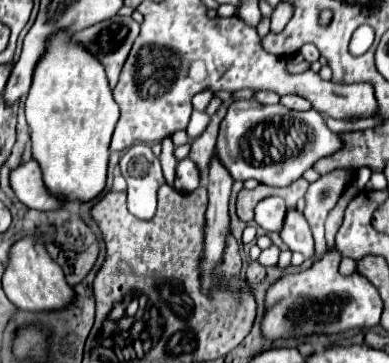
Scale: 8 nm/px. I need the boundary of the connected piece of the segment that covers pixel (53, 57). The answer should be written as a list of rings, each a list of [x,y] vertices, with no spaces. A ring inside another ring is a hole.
[[[59,33],[51,37],[51,43],[47,45],[47,55],[43,55],[39,67],[35,69],[35,79],[25,101],[25,115],[31,127],[31,153],[43,173],[43,183],[47,191],[63,199],[65,203],[87,203],[97,199],[107,183],[109,141],[119,119],[119,107],[113,101],[111,87],[107,87],[107,75],[103,71],[103,65],[99,65],[95,57],[87,55],[87,51],[79,47],[79,43],[73,43],[71,35]]]

